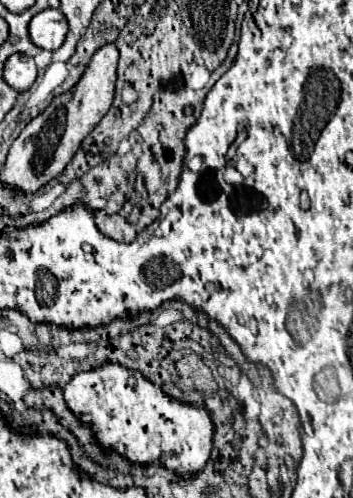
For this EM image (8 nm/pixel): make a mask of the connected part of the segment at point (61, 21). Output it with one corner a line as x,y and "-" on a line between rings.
45,9
37,13
29,23
31,41
37,47
49,51
55,51
63,45
67,31
69,31
67,19
59,9

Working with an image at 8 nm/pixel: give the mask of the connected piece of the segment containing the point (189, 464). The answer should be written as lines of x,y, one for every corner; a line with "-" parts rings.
105,363
99,369
75,375
65,385
63,395
73,415
91,429
95,443
107,451
119,453
129,463
159,465
183,481
197,477
205,469
213,437
209,413
201,407
167,397
141,373

